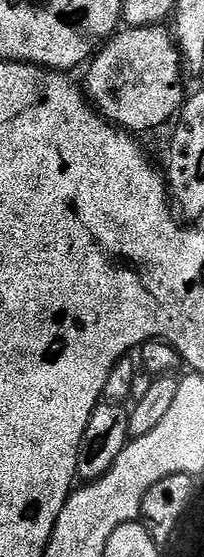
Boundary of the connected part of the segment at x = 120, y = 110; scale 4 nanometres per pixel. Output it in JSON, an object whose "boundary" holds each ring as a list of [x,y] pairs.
{"boundary":[[[164,24],[148,25],[147,27],[139,27],[138,29],[122,28],[120,31],[113,34],[104,45],[101,46],[99,52],[88,62],[87,70],[89,74],[83,80],[83,92],[89,98],[89,104],[105,118],[111,125],[117,126],[118,129],[124,129],[134,135],[142,135],[141,133],[149,133],[152,129],[161,129],[165,124],[168,126],[181,112],[181,106],[187,100],[187,92],[181,85],[177,85],[183,78],[183,66],[181,64],[181,50],[177,47],[177,39],[172,32]]]}

